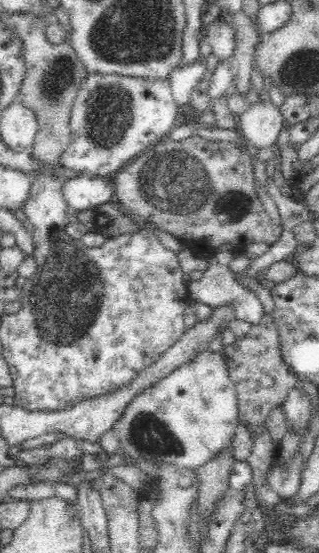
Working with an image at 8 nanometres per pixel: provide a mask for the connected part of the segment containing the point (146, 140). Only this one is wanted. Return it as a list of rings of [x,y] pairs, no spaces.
[[[87,74],[83,87],[79,89],[70,112],[70,130],[72,131],[69,146],[60,158],[61,166],[75,171],[79,175],[105,177],[118,171],[129,160],[145,148],[158,143],[169,135],[182,106],[172,95],[168,79],[133,78],[119,75]]]

